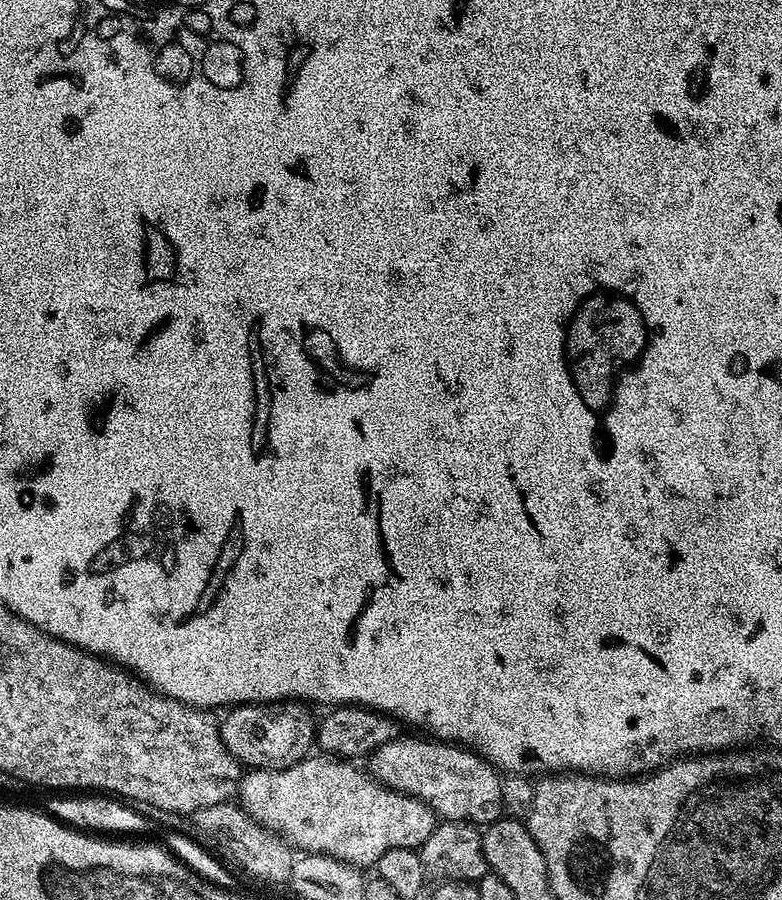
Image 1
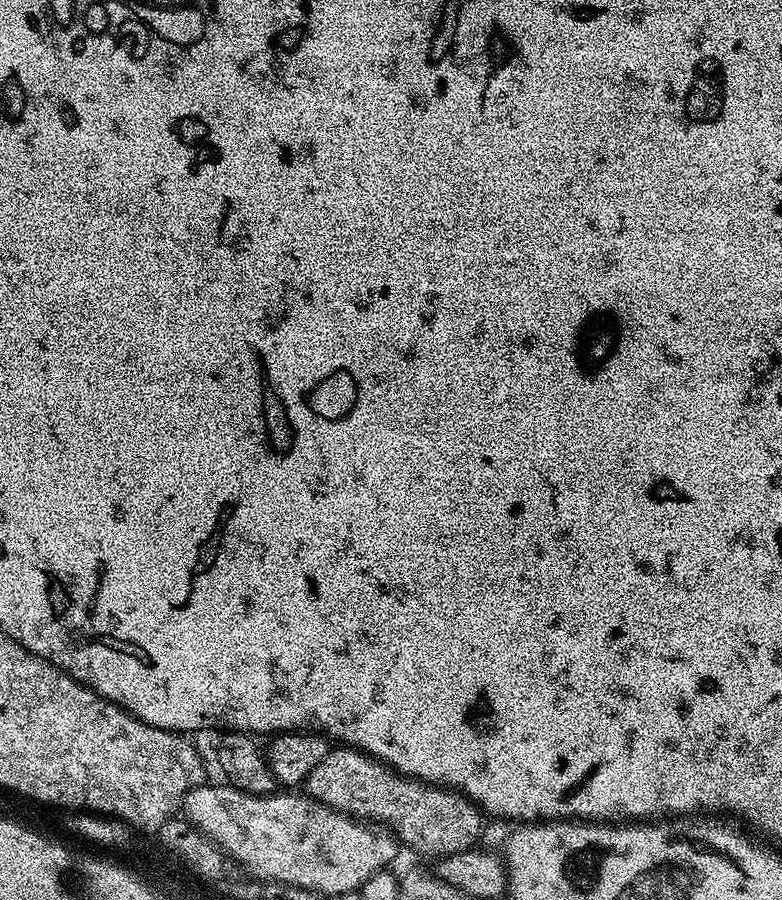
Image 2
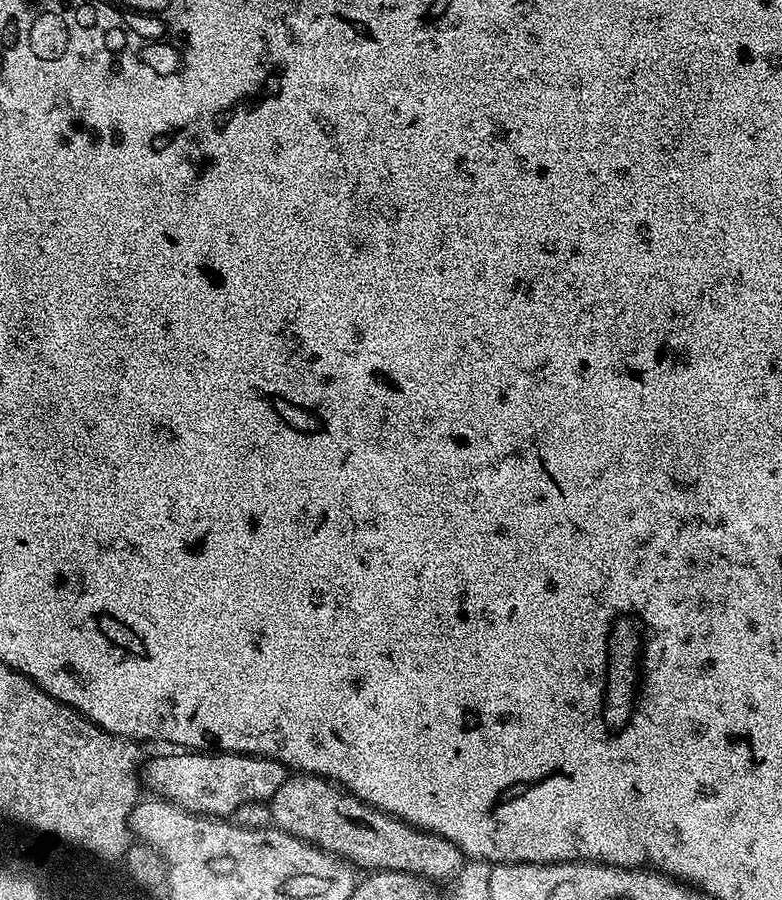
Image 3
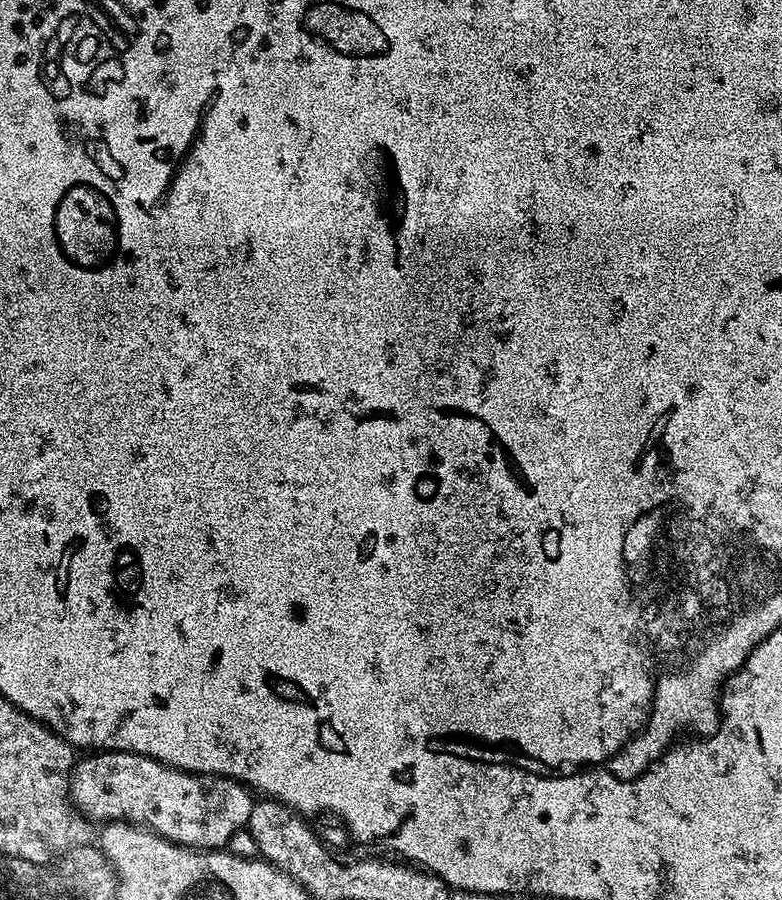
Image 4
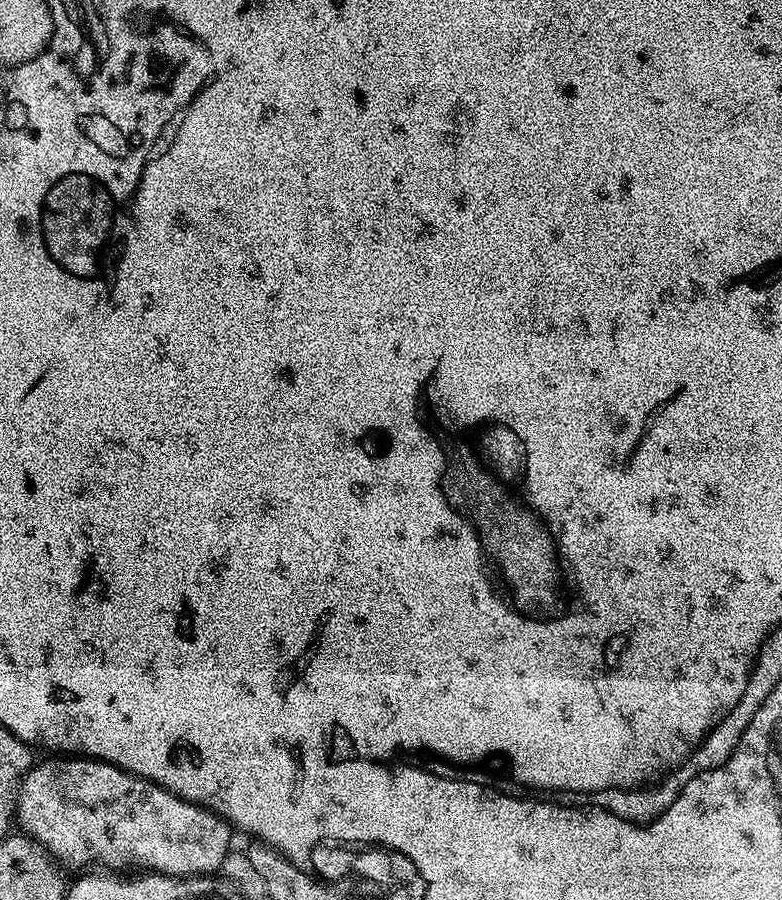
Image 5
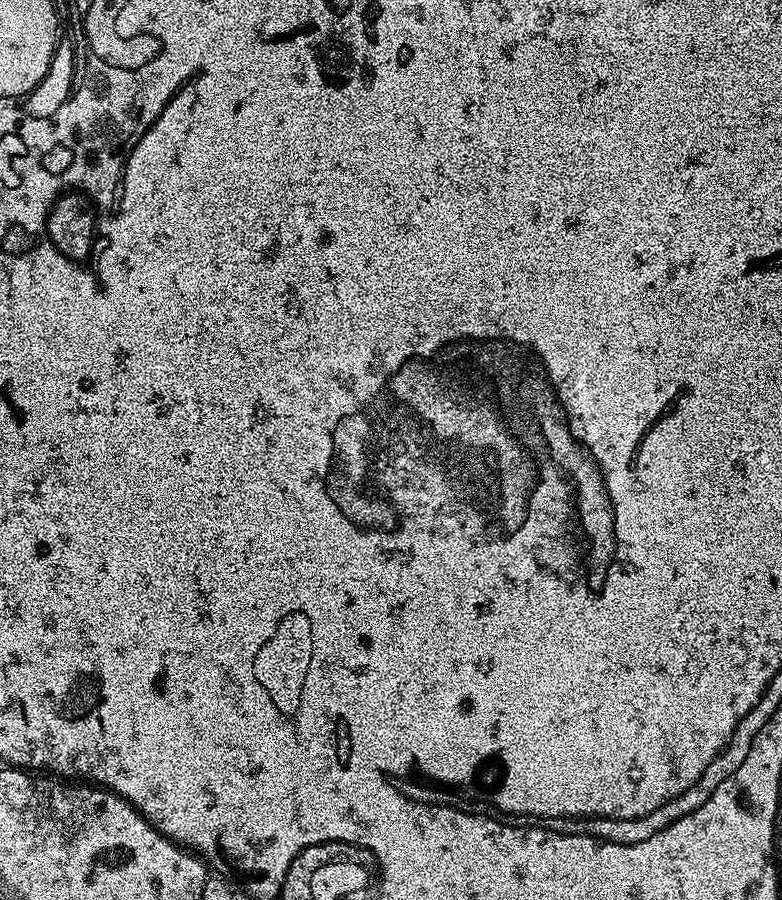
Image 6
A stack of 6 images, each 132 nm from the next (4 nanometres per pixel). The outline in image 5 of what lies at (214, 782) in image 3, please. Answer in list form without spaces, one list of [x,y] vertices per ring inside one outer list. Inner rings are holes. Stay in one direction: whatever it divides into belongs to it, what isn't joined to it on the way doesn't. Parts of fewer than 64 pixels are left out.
[[[52,758],[56,760],[44,760],[29,768],[28,773],[22,777],[18,791],[14,796],[14,820],[17,825],[21,824],[23,831],[32,839],[44,846],[49,856],[57,864],[68,868],[84,868],[87,864],[105,864],[105,869],[120,870],[116,868],[136,868],[132,870],[143,870],[148,874],[159,874],[161,876],[211,876],[219,873],[223,866],[223,859],[228,852],[234,848],[232,843],[233,829],[227,820],[224,820],[216,813],[203,808],[200,804],[192,804],[181,796],[174,795],[169,788],[158,786],[149,780],[143,780],[135,776],[133,772],[122,770],[117,764],[107,764],[105,760],[93,760],[91,758]]]

